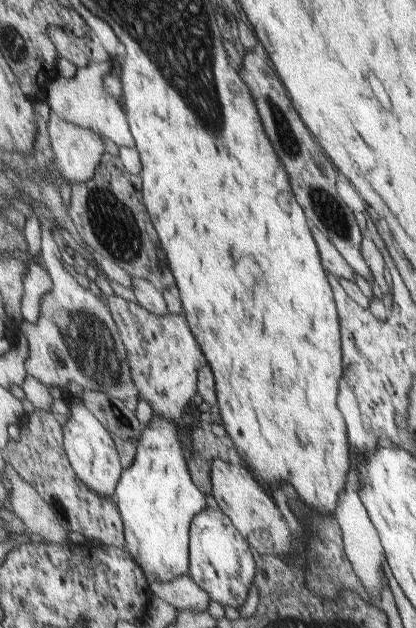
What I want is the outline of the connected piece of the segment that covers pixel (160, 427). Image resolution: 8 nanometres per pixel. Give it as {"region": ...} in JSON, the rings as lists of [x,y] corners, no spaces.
{"region":[[[153,415],[151,420],[143,429],[143,434],[137,442],[138,453],[129,469],[123,471],[123,476],[119,479],[119,485],[115,489],[116,501],[122,519],[126,535],[127,549],[142,568],[144,573],[157,577],[160,582],[169,583],[177,577],[190,576],[190,530],[191,523],[195,515],[202,513],[207,508],[205,494],[199,489],[187,467],[188,457],[179,445],[177,431],[181,428],[167,417]]]}

